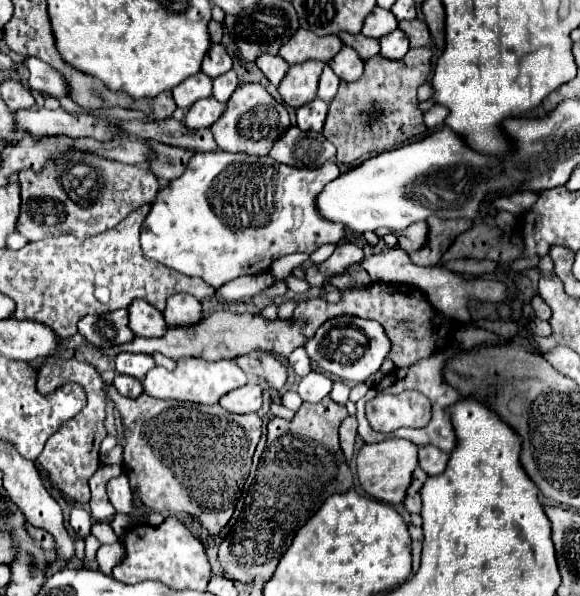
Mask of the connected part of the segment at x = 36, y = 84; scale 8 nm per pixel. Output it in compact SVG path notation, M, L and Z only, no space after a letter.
M27 58L23 64L29 68L29 88L41 90L53 96L67 96L67 80L39 58Z

